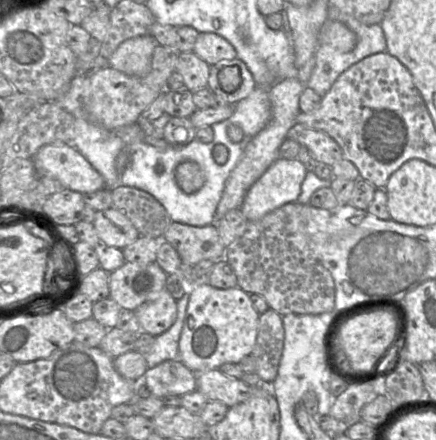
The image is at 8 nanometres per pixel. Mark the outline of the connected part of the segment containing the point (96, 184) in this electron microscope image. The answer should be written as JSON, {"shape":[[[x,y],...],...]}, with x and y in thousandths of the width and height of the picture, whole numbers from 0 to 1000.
{"shape":[[[163,325],[96,332],[78,368],[87,389],[128,407],[142,427],[186,441],[243,427],[234,398]]]}

